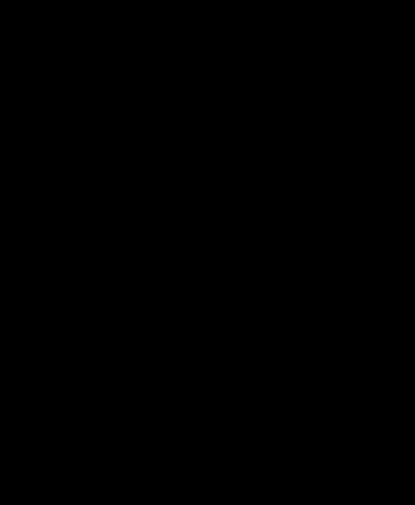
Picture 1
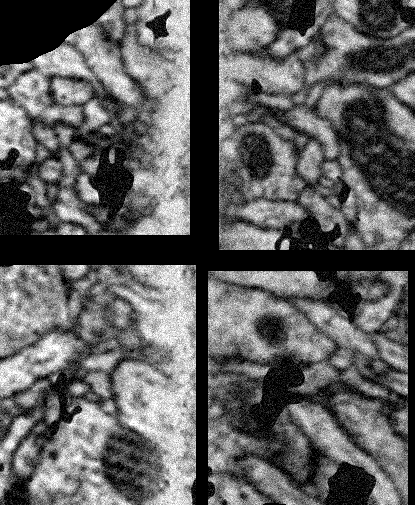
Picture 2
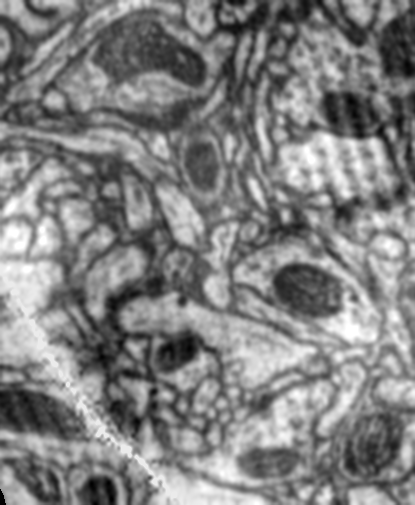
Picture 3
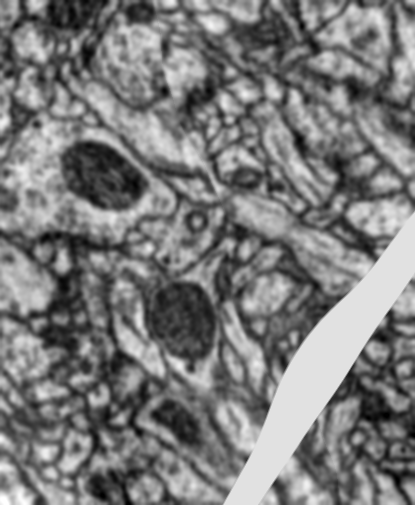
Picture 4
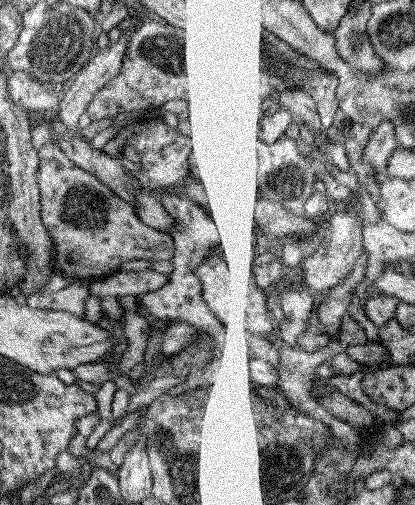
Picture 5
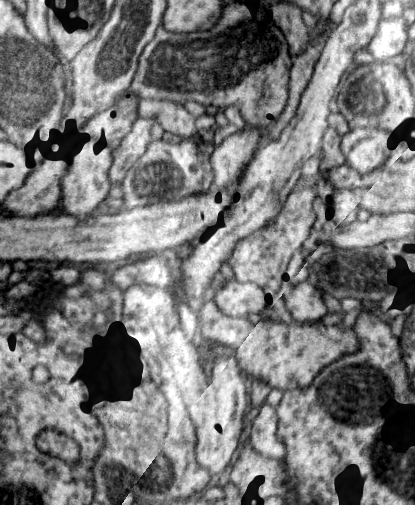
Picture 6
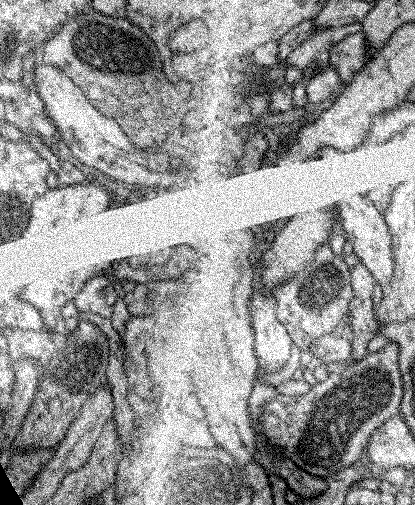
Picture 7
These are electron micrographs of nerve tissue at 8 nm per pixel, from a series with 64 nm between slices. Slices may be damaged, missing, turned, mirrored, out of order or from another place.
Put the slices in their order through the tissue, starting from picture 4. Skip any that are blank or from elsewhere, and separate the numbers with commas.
4, 3, 5, 2, 7, 6

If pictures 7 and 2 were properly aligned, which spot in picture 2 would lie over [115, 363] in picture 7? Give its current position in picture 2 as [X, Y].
[241, 360]

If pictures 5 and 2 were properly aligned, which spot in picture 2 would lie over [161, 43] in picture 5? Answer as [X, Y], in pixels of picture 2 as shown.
[411, 196]

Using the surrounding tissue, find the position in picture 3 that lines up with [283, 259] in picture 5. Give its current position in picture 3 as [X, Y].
[163, 275]

